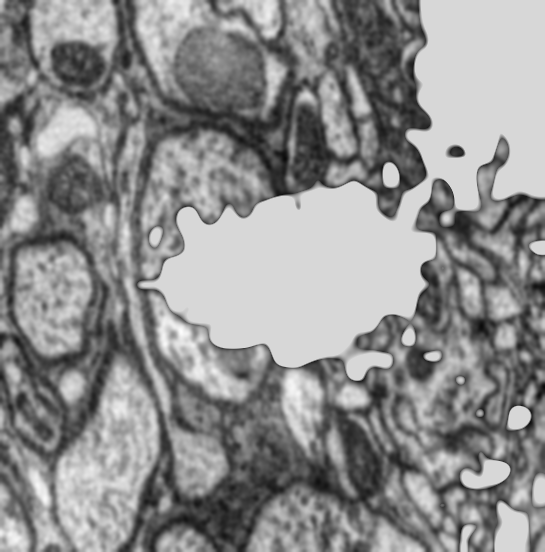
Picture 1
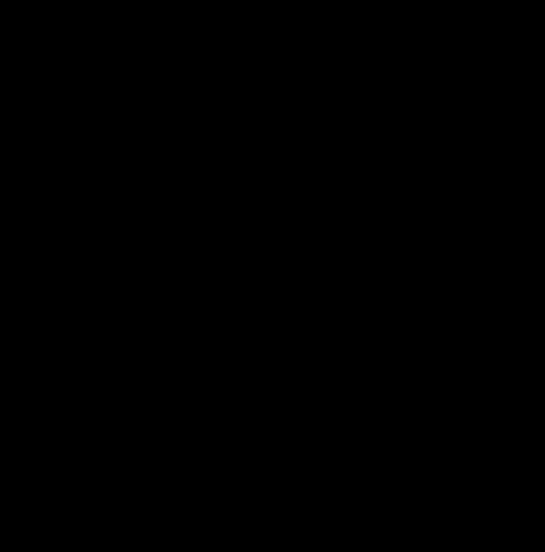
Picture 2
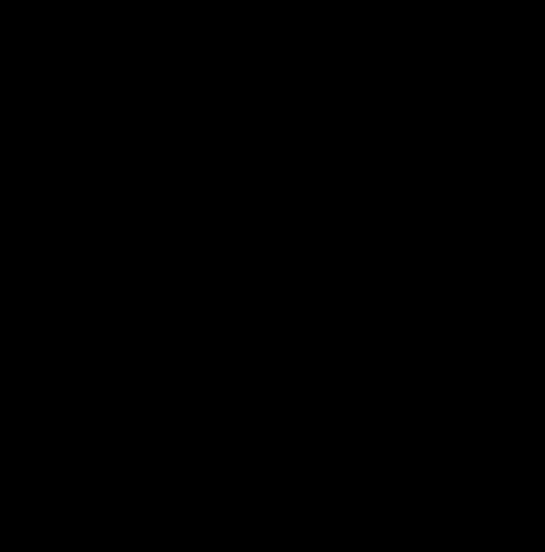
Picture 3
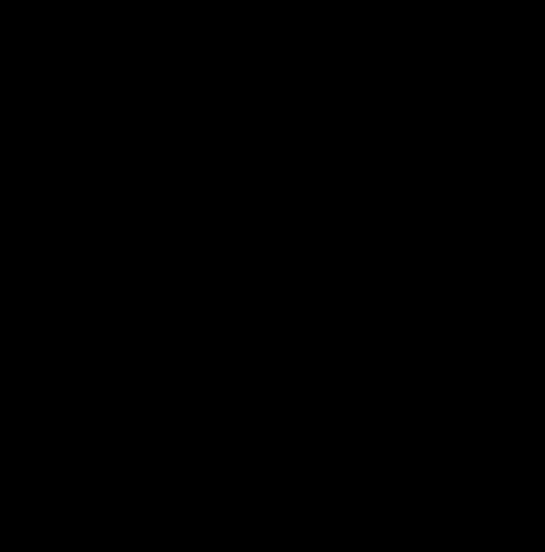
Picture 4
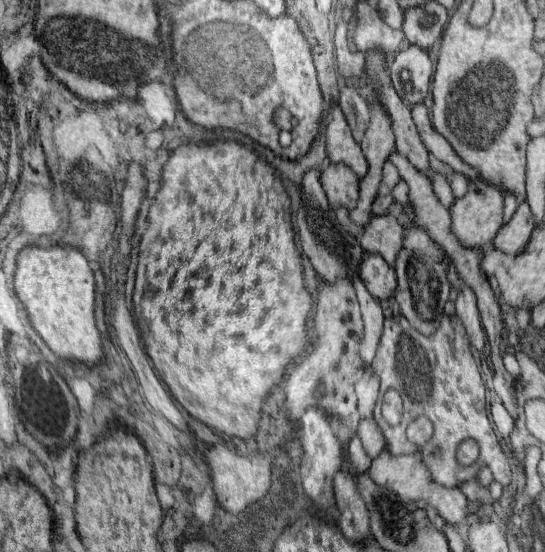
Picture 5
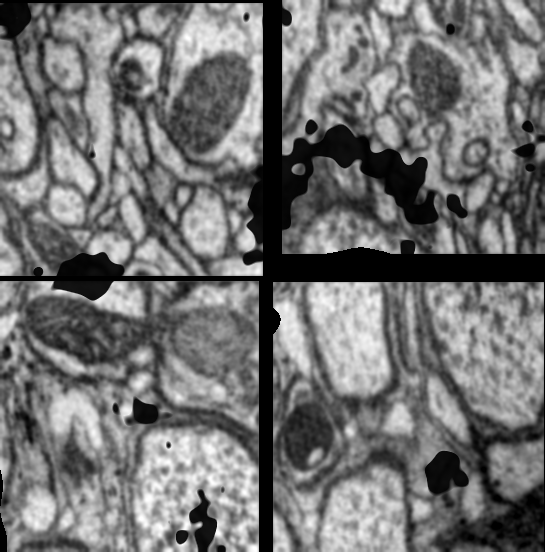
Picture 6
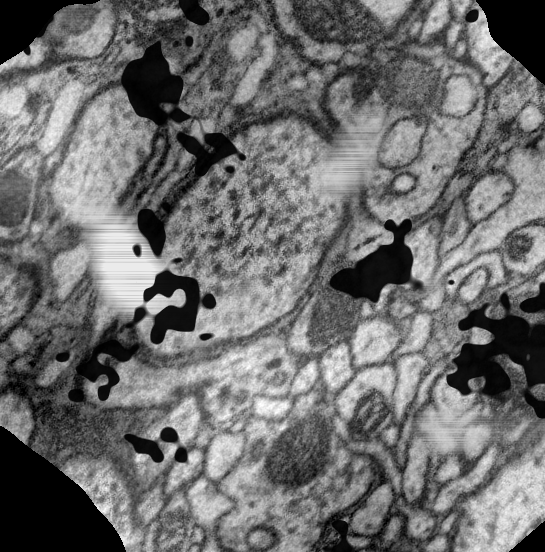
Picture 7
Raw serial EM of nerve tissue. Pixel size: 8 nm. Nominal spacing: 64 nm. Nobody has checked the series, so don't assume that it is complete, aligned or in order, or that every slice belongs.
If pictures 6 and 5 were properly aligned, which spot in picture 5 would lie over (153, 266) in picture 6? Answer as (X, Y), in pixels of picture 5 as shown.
(426, 253)

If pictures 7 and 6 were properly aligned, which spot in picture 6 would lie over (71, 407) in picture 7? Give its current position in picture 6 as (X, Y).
(517, 513)

